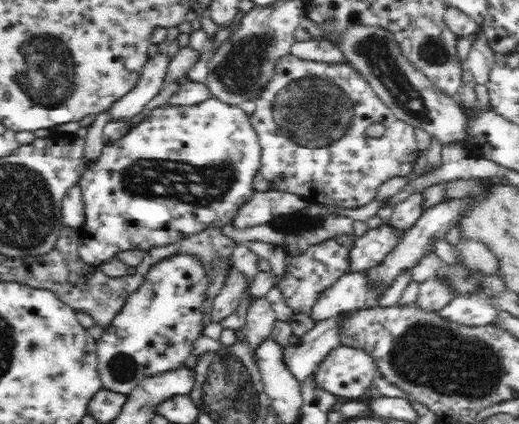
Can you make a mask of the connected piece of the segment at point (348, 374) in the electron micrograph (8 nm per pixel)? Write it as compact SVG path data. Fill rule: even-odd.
M340 346L333 349L309 377L313 377L317 387L337 398L357 400L372 387L376 367L362 350Z

